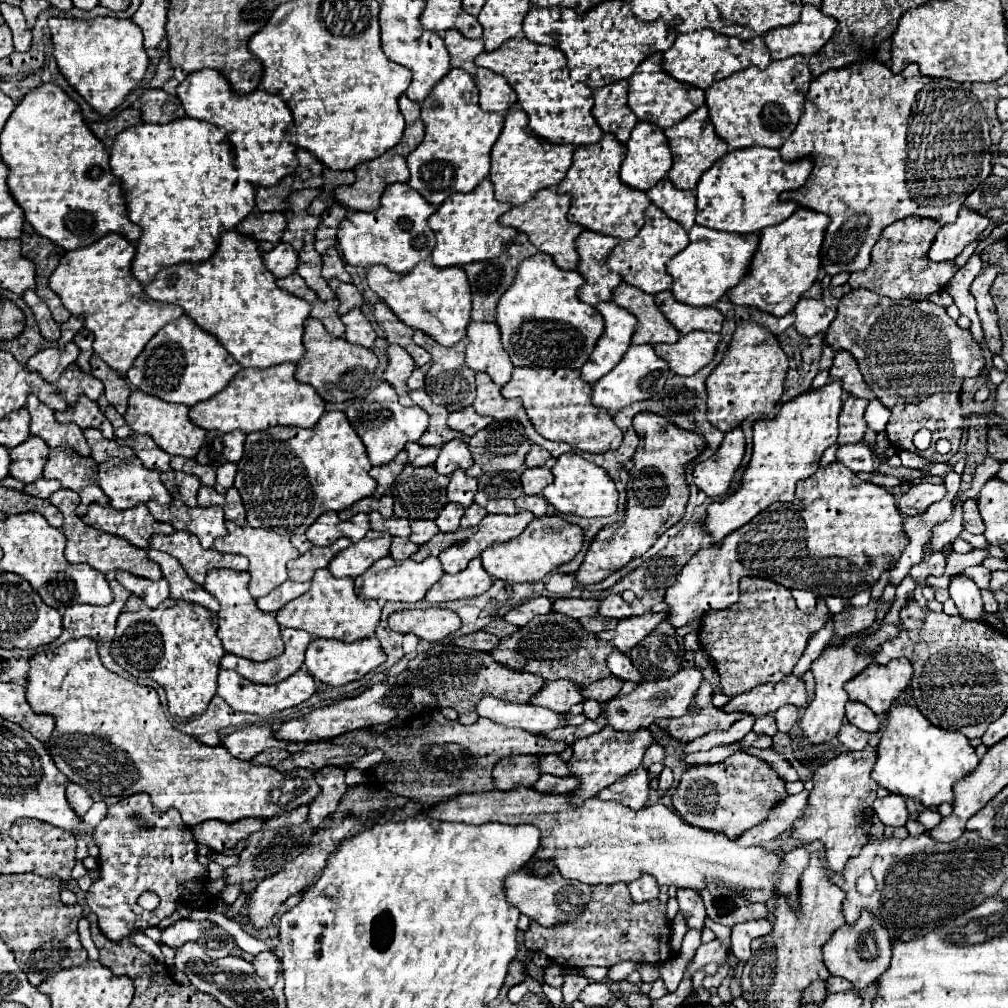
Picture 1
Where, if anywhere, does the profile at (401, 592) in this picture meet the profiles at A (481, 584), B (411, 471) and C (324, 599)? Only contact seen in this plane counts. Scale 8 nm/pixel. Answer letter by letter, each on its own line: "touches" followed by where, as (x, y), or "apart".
A: touches (433, 585)
B: apart
C: touches (360, 596)

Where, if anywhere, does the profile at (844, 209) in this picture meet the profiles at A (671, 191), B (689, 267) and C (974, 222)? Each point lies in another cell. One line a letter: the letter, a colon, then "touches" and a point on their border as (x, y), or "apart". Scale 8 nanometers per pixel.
A: apart
B: apart
C: touches (955, 218)

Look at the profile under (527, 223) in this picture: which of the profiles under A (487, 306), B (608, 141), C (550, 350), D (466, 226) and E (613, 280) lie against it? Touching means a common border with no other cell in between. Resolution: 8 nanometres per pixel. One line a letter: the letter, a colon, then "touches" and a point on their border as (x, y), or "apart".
A: touches (529, 240)
B: touches (569, 208)
C: touches (555, 263)
D: touches (506, 225)
E: touches (576, 249)

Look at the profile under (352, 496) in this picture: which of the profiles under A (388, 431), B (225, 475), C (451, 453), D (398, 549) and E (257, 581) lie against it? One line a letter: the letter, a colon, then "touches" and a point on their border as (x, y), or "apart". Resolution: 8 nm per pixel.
A: touches (359, 437)
B: touches (235, 474)
C: apart
D: apart
E: touches (268, 529)

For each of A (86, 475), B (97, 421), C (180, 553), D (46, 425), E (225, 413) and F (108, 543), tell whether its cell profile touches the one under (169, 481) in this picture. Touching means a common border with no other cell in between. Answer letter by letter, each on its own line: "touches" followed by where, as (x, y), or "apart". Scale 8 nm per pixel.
A: apart
B: apart
C: apart
D: apart
E: apart
F: apart

